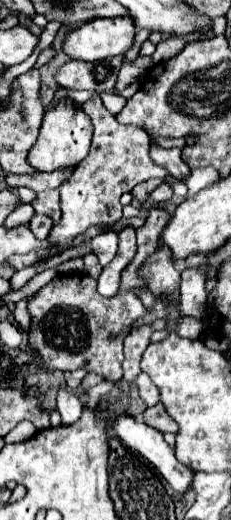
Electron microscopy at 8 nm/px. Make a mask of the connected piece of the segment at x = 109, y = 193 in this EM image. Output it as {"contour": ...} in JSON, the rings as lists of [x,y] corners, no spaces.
{"contour":[[[92,95],[84,105],[80,103],[72,103],[72,105],[84,109],[84,113],[90,117],[94,125],[94,135],[92,135],[90,153],[86,155],[86,159],[82,159],[82,165],[74,167],[72,175],[58,187],[62,219],[58,225],[54,225],[48,243],[60,249],[66,249],[72,243],[72,239],[84,233],[92,223],[110,225],[118,221],[122,217],[122,205],[120,205],[122,193],[132,191],[132,187],[152,177],[164,179],[168,175],[168,171],[164,167],[158,167],[148,155],[148,147],[150,147],[148,133],[140,127],[118,123],[116,117],[102,105],[100,95]]]}

